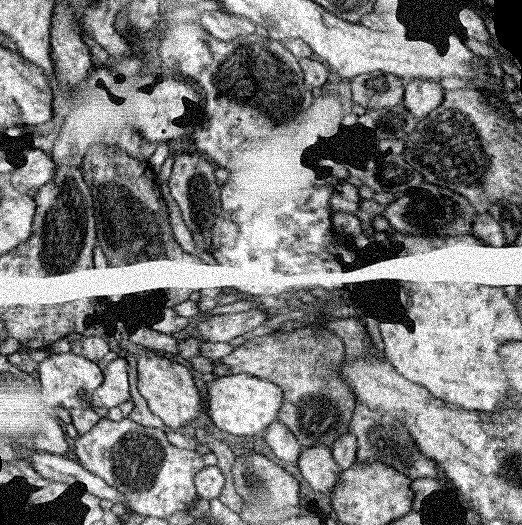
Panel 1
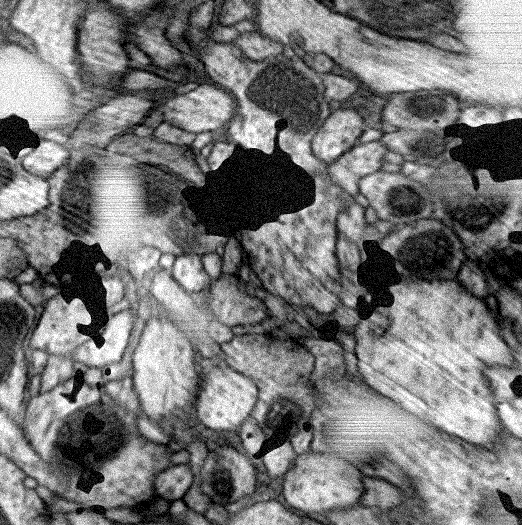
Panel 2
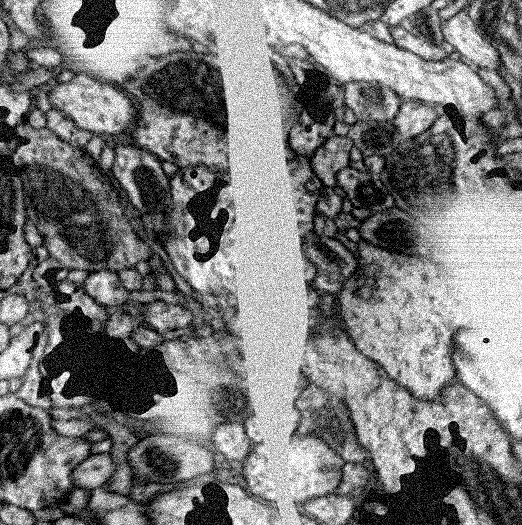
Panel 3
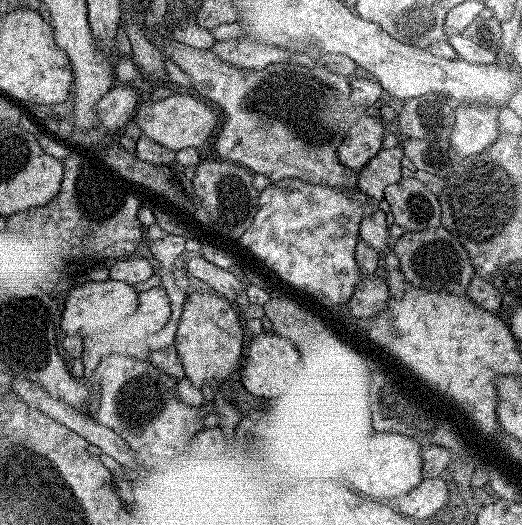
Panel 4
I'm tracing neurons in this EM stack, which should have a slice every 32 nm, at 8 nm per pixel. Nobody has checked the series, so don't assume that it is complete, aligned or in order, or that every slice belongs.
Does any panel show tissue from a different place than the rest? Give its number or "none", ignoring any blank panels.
none

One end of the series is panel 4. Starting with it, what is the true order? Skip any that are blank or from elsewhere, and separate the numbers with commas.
4, 2, 1, 3

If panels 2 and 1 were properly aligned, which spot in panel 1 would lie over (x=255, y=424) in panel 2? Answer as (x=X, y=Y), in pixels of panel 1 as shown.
(x=286, y=432)

